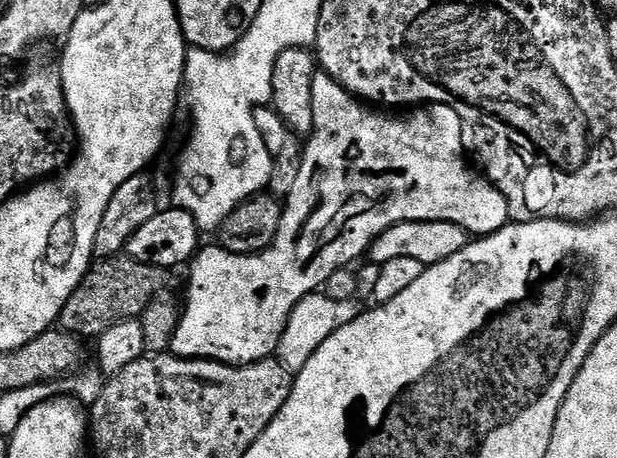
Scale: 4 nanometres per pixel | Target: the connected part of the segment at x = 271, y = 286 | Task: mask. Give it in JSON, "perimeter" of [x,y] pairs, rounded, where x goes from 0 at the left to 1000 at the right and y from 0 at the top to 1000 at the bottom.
{"perimeter":[[[514,157],[509,166],[509,201],[502,212],[509,227],[509,279],[504,293],[498,295],[499,321],[493,328],[493,347],[483,354],[473,406],[459,434],[447,520],[442,522],[433,546],[425,546],[418,555],[373,555],[368,546],[358,546],[350,533],[337,539],[332,535],[319,552],[308,574],[311,592],[305,598],[305,662],[297,662],[292,703],[285,712],[285,723],[279,727],[277,771],[284,779],[329,782],[345,790],[365,790],[370,799],[404,799],[408,790],[423,790],[426,782],[442,779],[454,762],[457,725],[470,699],[473,675],[488,666],[499,642],[514,640],[524,627],[525,614],[535,603],[541,603],[545,590],[569,583],[572,579],[569,572],[575,563],[587,561],[588,555],[592,561],[601,548],[606,522],[619,507],[626,507],[626,498],[647,485],[734,485],[765,515],[799,511],[812,502],[815,493],[825,491],[823,448],[814,419],[807,419],[802,406],[789,389],[773,378],[763,360],[759,365],[752,356],[755,330],[749,306],[749,271],[742,262],[742,245],[736,245],[736,236],[687,227],[666,245],[650,247],[655,249],[650,258],[627,258],[622,251],[627,247],[611,245],[592,229],[588,221],[572,214],[533,162],[524,157]]]}

